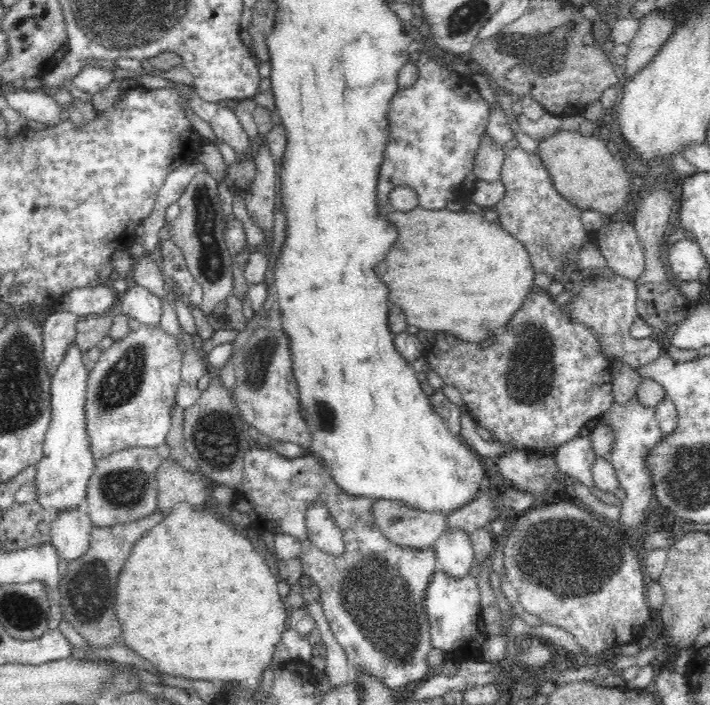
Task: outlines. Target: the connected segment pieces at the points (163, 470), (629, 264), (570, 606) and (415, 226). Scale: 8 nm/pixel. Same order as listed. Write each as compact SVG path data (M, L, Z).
M172 459L163 460L156 473L157 510L167 515L179 502L188 502L194 509L202 509L210 498L202 475L184 469Z
M606 220L595 235L597 246L607 260L607 266L618 276L632 281L636 280L638 276L642 276L645 260L643 244L639 241L636 229L630 222Z
M577 500L526 509L517 516L503 550L504 574L518 590L522 608L542 618L546 624L560 626L571 632L585 649L585 656L602 654L610 648L614 650L630 642L638 643L654 617L654 611L650 611L646 602L642 554L654 548L666 551L686 531L682 523L675 527L660 528L654 532L640 528L638 534L635 534L638 542L634 544L634 541L630 541L630 536L634 534L627 534L619 522L596 516L599 515L591 510L586 512L586 506Z
M418 206L408 212L385 207L381 216L395 228L396 240L384 258L373 266L373 272L387 286L387 300L401 308L408 325L444 332L468 342L481 342L510 320L534 284L536 271L526 247L500 224L486 221L480 214Z

